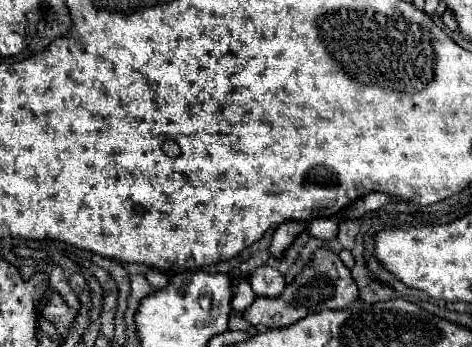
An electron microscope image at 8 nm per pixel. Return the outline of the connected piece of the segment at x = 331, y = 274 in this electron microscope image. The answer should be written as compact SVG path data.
M318 249L314 261L308 263L308 267L294 279L292 285L284 289L280 297L256 297L256 301L244 311L244 317L254 327L286 327L310 313L318 313L324 309L348 309L356 299L358 287L340 257L330 249Z

